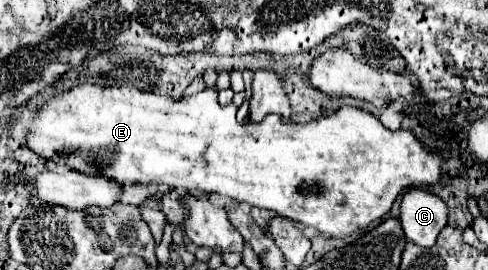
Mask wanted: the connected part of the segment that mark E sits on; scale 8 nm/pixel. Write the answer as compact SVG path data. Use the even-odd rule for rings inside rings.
M78 83L72 89L50 97L36 111L26 133L26 145L46 161L60 163L62 159L64 165L80 173L100 173L118 185L156 183L182 187L186 191L220 193L268 209L276 215L284 215L306 227L314 227L326 237L346 237L382 219L404 189L436 183L442 167L442 157L424 149L414 133L394 133L368 111L342 107L336 113L306 125L282 123L274 113L268 113L260 123L240 123L236 119L236 105L222 107L218 103L216 87L204 89L196 95L184 95L182 99L172 99L140 91L134 85L104 87L96 83Z

